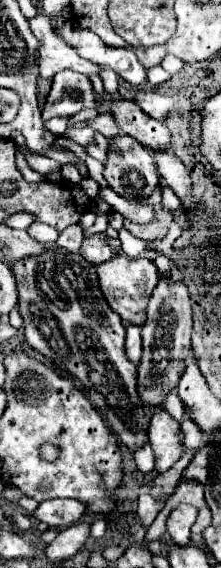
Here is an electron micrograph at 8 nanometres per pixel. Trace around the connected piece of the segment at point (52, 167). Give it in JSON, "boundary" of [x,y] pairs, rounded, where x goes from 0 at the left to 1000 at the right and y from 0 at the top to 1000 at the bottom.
{"boundary":[[[122,269],[113,273],[122,287],[140,298],[176,301],[176,305],[204,305],[204,308],[231,308],[231,305],[267,305],[276,301],[276,290],[258,283],[240,283],[231,276],[204,276],[204,273],[158,273],[158,269]]]}

